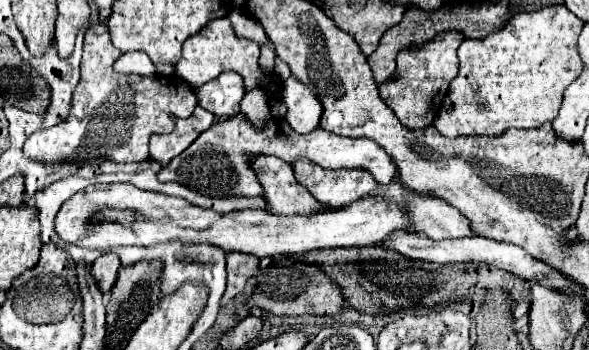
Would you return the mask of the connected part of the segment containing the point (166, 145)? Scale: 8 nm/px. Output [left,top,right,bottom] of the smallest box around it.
[149,106,215,166]

